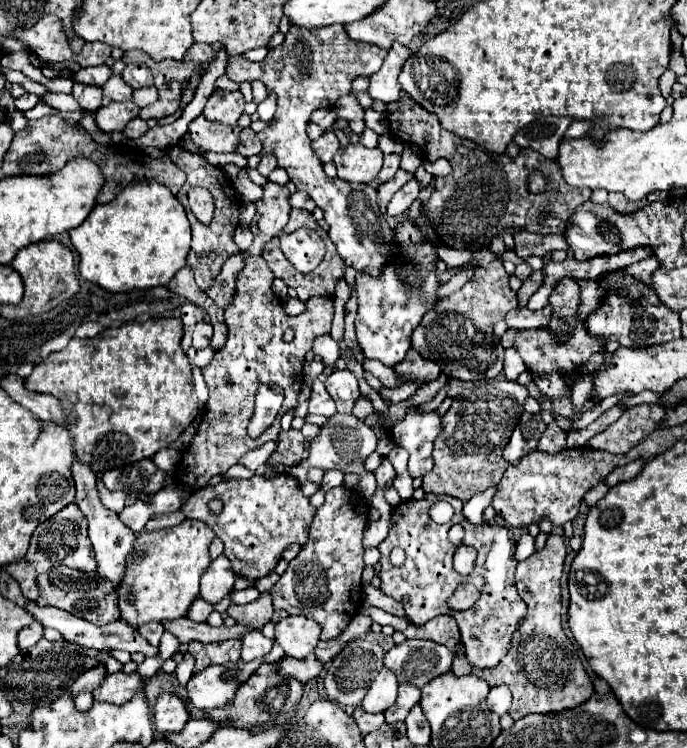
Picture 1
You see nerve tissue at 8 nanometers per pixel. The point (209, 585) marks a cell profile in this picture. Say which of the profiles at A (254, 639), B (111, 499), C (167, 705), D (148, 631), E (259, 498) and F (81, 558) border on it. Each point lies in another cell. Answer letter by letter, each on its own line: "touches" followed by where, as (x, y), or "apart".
A: apart
B: apart
C: apart
D: apart
E: touches (230, 564)
F: apart

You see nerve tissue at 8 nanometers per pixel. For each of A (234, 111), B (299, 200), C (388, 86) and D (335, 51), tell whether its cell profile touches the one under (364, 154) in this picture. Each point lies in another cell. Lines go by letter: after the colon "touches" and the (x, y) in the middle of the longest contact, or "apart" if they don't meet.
A: apart
B: apart
C: apart
D: touches (352, 181)

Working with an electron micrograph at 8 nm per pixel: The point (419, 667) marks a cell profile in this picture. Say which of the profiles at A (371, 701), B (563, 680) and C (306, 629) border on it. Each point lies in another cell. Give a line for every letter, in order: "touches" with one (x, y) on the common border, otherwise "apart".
A: touches (393, 673)
B: touches (451, 662)
C: apart

